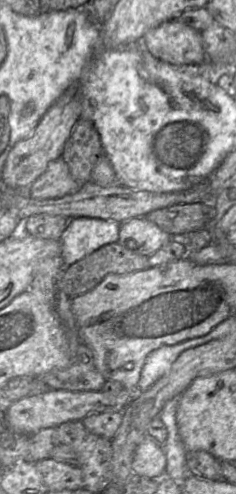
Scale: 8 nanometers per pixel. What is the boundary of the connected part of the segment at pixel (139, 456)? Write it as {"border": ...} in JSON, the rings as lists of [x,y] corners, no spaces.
{"border":[[[147,432],[134,452],[132,462],[134,473],[147,478],[162,478],[165,476],[166,464],[163,444],[159,444]]]}

